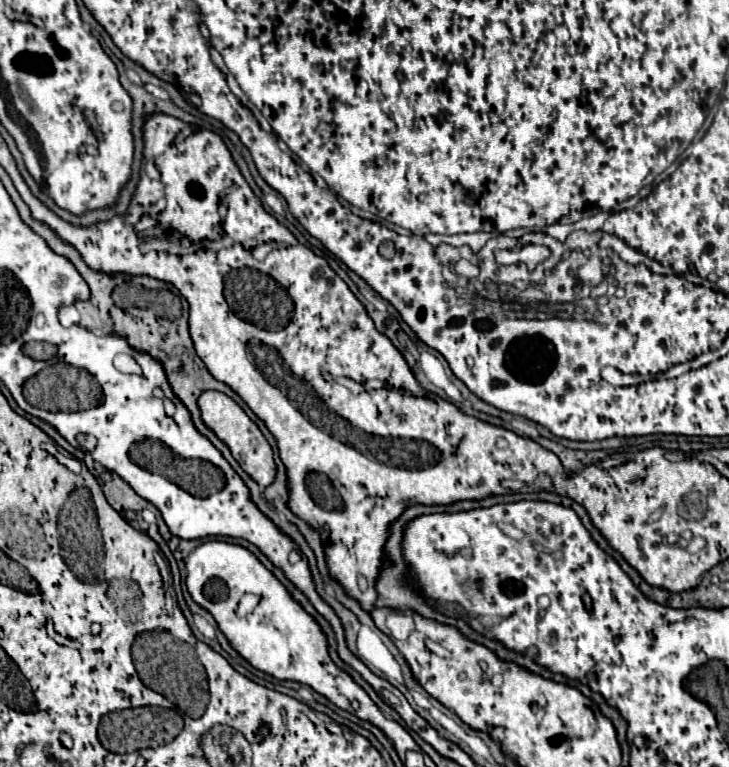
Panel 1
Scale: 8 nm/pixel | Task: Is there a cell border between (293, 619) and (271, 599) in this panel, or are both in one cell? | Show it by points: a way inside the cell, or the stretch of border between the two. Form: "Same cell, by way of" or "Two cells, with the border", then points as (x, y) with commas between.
Same cell, by way of (282, 610)

